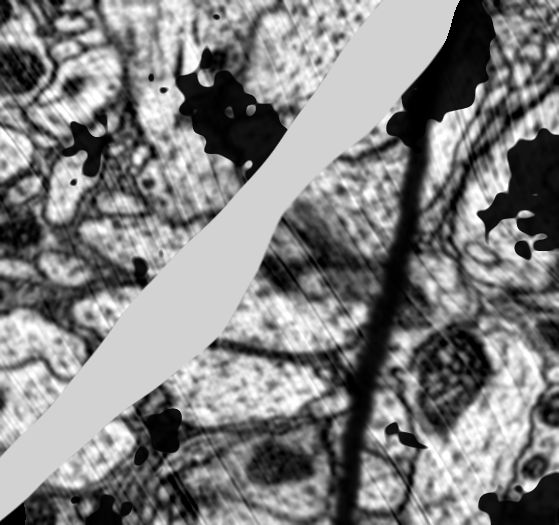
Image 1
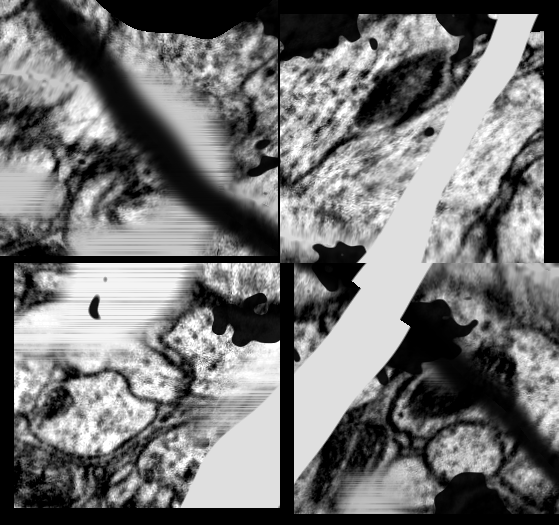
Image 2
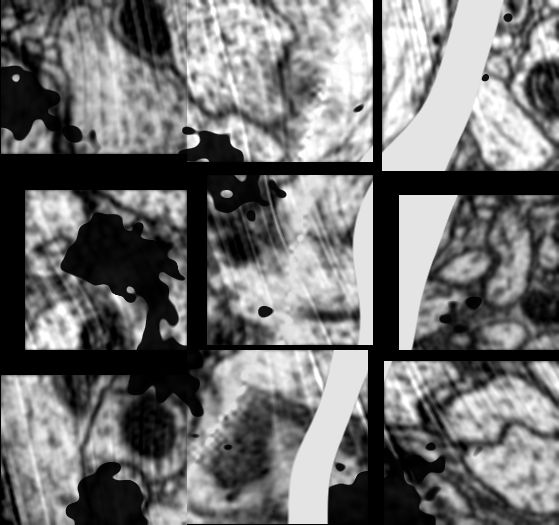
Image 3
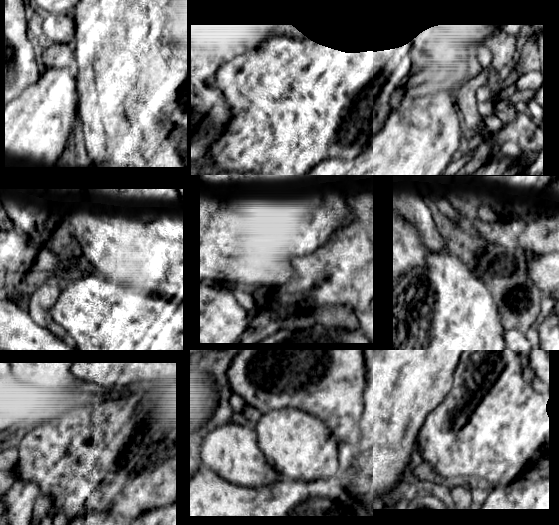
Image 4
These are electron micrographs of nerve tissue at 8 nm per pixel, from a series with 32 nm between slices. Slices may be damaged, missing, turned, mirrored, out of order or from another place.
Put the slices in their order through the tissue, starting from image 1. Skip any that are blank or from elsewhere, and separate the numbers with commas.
1, 3, 2, 4

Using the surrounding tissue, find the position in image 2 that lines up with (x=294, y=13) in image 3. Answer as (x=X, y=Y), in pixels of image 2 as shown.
(x=246, y=67)

